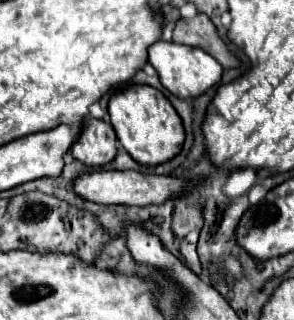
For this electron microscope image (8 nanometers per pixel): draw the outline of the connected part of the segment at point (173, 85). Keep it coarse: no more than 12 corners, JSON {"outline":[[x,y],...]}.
{"outline":[[154,42],[148,62],[178,98],[200,96],[222,76],[204,50]]}

